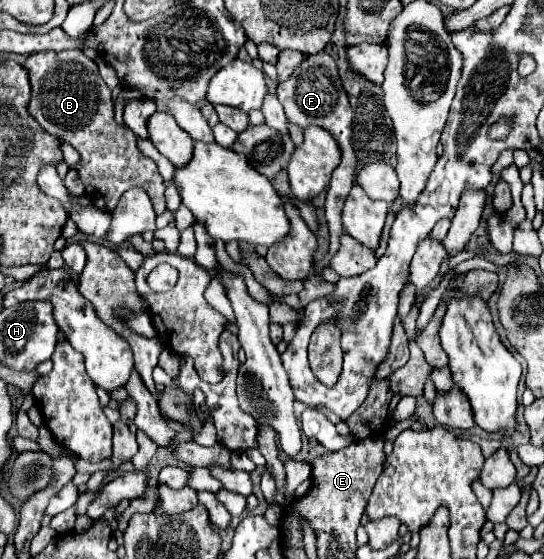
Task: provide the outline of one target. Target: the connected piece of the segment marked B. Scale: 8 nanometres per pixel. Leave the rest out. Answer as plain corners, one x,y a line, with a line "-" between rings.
62,50
62,52
38,52
36,54
36,100
30,100
28,106
30,114
36,118
36,122
52,136
72,144
78,154
80,154
80,164
76,166
76,172
84,184
86,196
90,202
104,212
112,212
114,206
118,204
120,196
130,190
130,188
144,188
152,200
154,212
162,214
166,210
164,202
164,178
160,176
154,160
146,158
138,146
134,134
126,130
124,126
118,126
114,122
114,104
112,104
112,94
110,88
104,84
98,66
94,60
84,56
80,50

